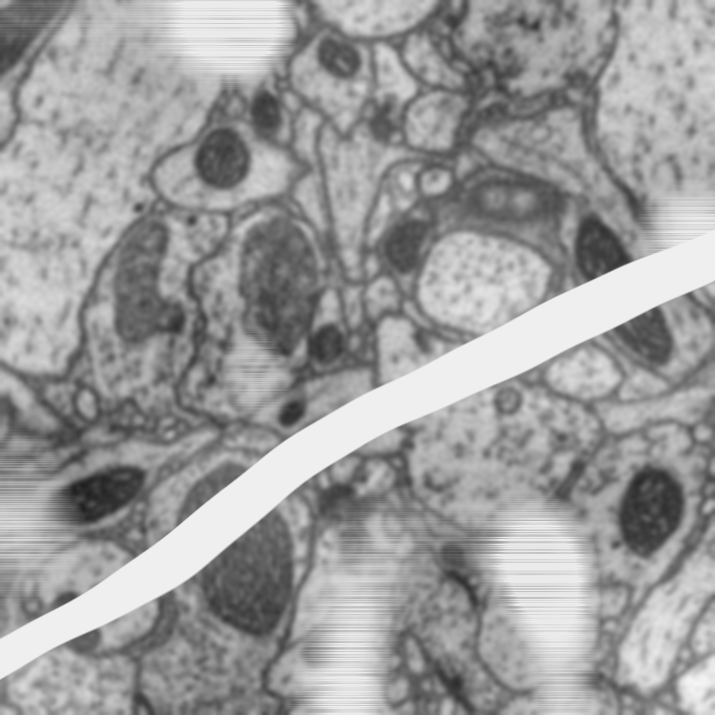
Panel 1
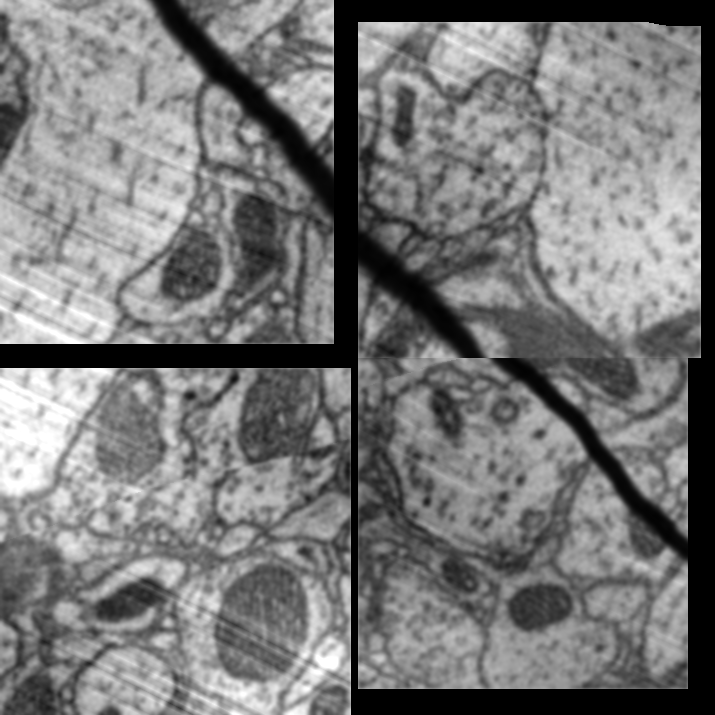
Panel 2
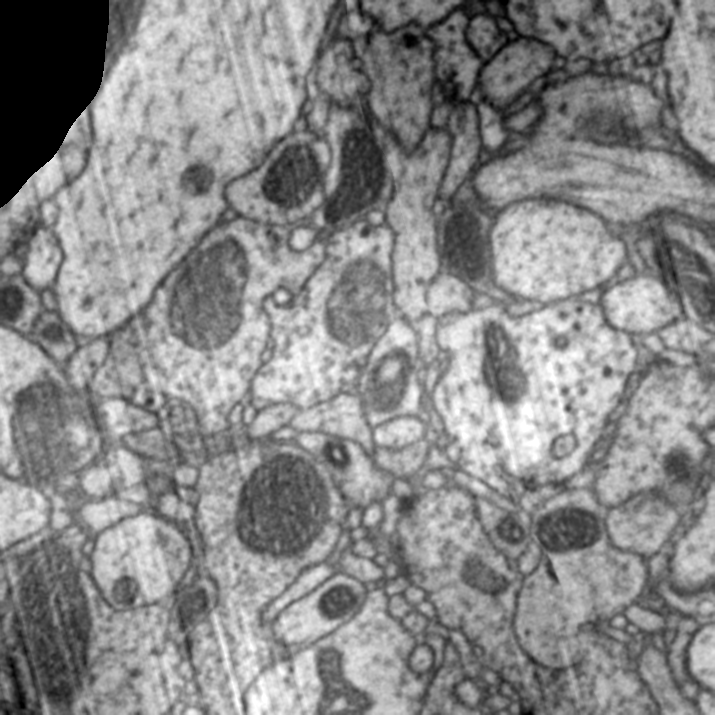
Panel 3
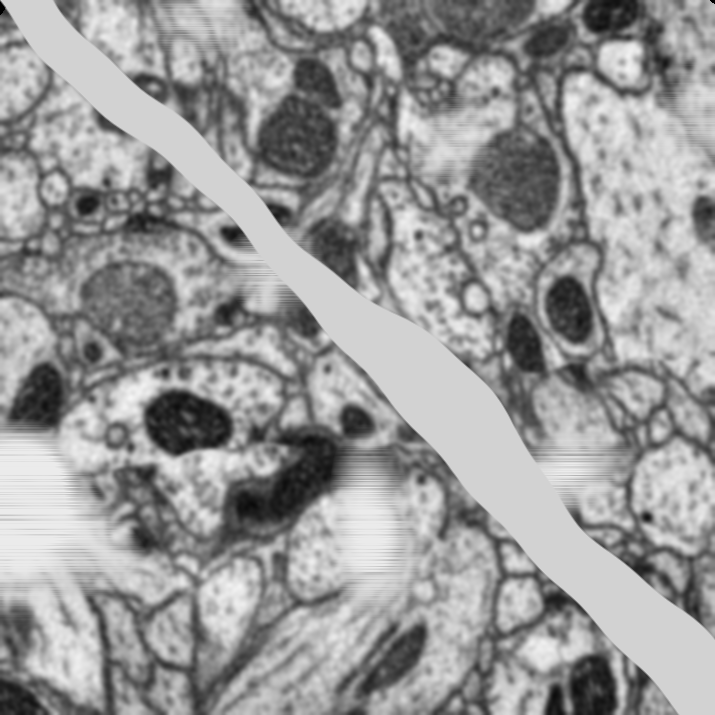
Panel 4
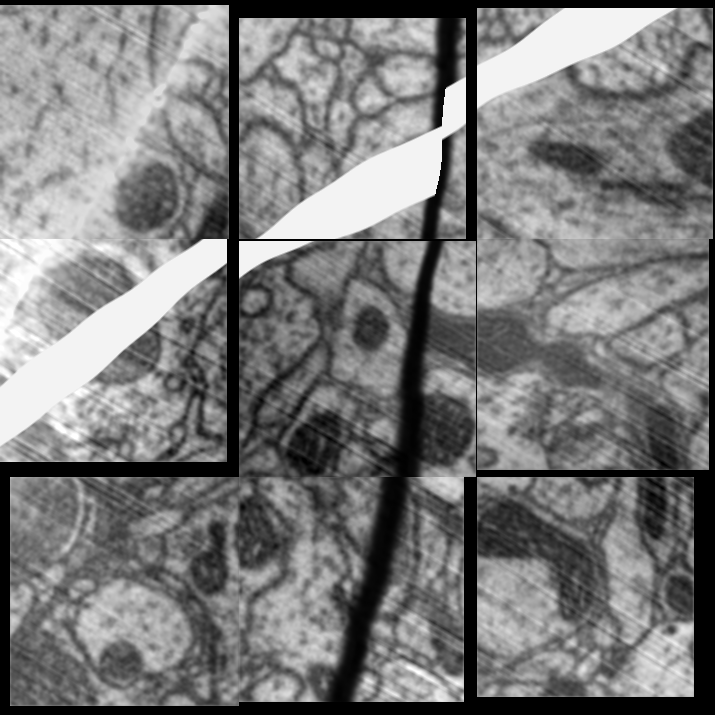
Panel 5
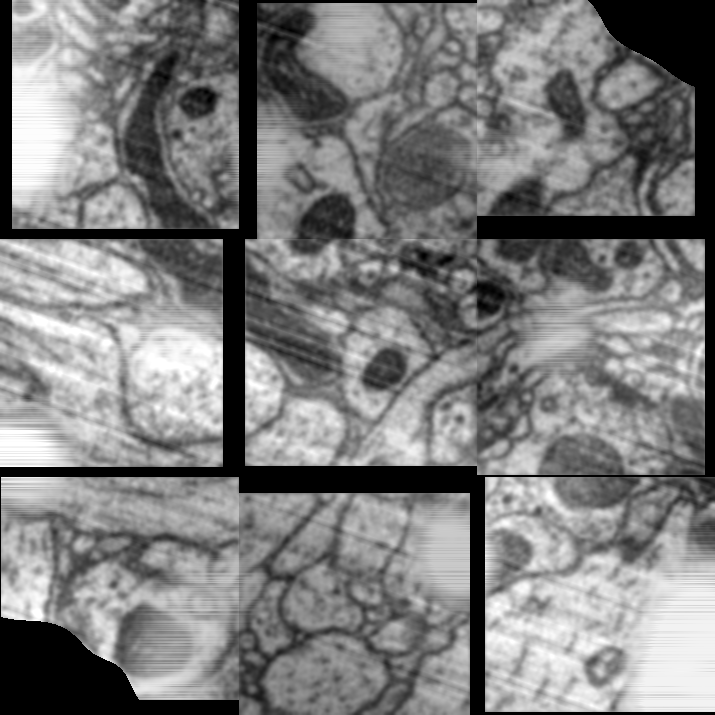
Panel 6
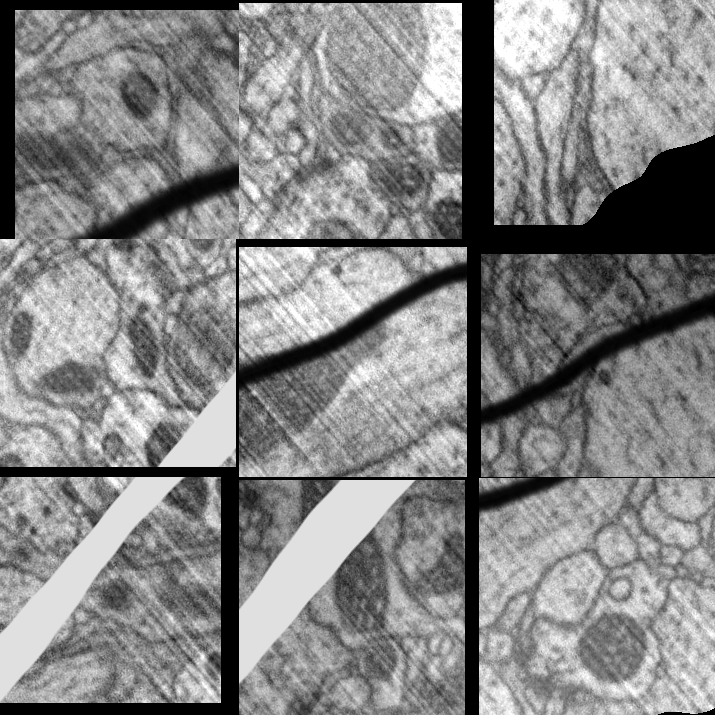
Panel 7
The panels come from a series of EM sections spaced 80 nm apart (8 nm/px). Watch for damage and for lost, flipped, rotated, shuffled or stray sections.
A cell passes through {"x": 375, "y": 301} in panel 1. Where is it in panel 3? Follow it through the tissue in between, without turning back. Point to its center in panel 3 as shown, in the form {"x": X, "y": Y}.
{"x": 444, "y": 294}

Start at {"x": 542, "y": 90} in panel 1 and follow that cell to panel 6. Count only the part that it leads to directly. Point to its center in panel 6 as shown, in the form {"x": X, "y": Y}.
{"x": 147, "y": 640}

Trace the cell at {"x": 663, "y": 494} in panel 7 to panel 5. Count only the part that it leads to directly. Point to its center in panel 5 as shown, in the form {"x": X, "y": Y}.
{"x": 276, "y": 103}

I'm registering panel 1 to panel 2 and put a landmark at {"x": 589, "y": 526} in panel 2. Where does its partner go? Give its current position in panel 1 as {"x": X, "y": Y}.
{"x": 589, "y": 523}

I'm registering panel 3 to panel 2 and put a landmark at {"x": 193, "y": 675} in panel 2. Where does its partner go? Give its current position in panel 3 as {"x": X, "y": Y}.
{"x": 211, "y": 551}

